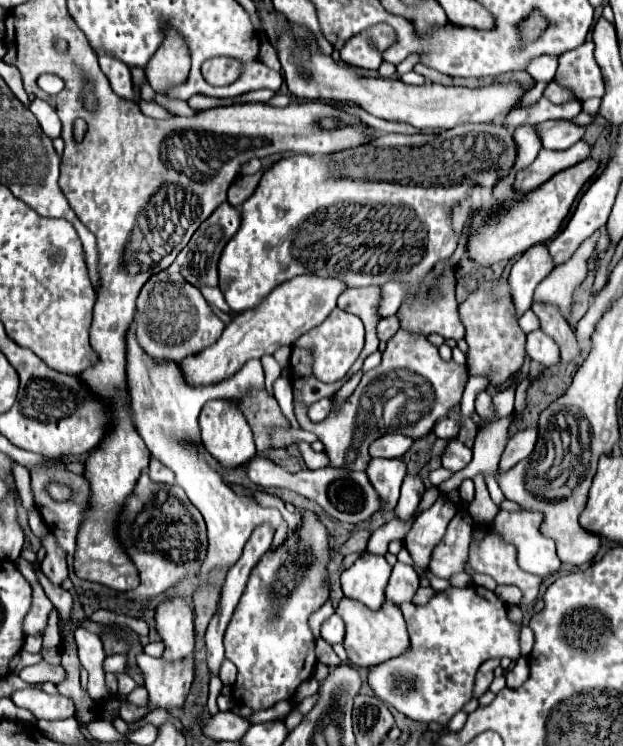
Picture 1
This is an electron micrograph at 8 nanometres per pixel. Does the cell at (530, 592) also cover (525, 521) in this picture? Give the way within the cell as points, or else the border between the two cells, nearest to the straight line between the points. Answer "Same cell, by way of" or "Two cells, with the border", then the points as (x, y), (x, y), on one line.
Two cells, with the border (488, 525), (495, 533), (503, 537), (504, 541), (515, 545), (517, 563), (523, 571), (543, 576)

